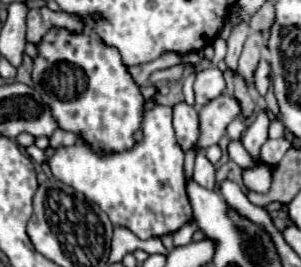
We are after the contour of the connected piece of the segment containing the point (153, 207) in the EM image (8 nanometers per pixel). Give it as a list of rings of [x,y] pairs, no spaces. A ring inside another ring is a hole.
[[[159,105],[143,115],[141,141],[135,141],[131,149],[105,153],[93,149],[89,143],[77,143],[57,149],[49,159],[49,167],[59,181],[75,187],[87,199],[97,203],[115,227],[127,227],[139,239],[175,233],[189,223],[193,215],[185,195],[183,151],[175,141],[171,121],[171,107]]]

